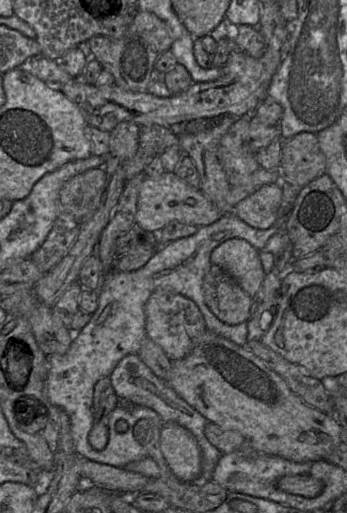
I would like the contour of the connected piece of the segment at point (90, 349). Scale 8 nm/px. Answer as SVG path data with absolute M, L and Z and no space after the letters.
M234 212L224 214L216 222L199 227L194 235L177 239L159 247L150 260L141 268L121 272L115 269L105 277L98 290L98 308L91 314L89 323L79 332L74 334L73 341L67 352L63 355L52 355L49 357L49 370L46 380L46 391L50 403L59 407L67 413L70 419L71 436L73 439L76 454L90 461L110 465L117 468L124 468L127 464L148 457L147 451L134 437L134 426L141 419L148 419L155 426L163 425L159 415L151 408L133 404L120 404L112 412L108 422L108 443L103 450L95 450L89 443L88 436L92 428L93 397L95 384L104 377L109 377L119 361L129 354L138 354L141 344L147 335L145 306L151 294L164 289L179 293L191 299L201 311L207 330L224 337L225 339L239 345L247 343L247 323L239 325L227 325L221 322L207 307L203 295L203 280L211 266L210 255L212 251L226 240L232 238L244 239L258 251L262 251L268 240L278 231L285 228L287 216L279 217L279 220L269 229L255 229L242 221Z

